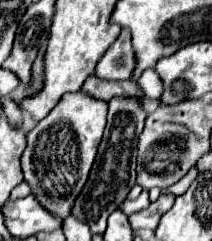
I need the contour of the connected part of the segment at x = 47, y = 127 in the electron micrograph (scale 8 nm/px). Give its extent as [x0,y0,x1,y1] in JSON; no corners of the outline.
[22,91,106,217]

